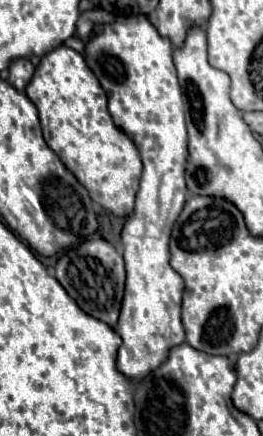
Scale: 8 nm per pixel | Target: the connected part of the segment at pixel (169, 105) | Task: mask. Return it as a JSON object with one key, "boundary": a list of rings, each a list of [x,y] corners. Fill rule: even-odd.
{"boundary":[[[116,16],[114,24],[96,24],[86,42],[84,58],[108,96],[114,124],[136,144],[144,170],[136,206],[122,228],[126,288],[116,332],[122,338],[116,366],[134,382],[158,368],[172,346],[184,342],[180,304],[184,280],[170,266],[168,240],[182,212],[188,190],[184,170],[188,160],[188,134],[184,102],[172,62],[172,42],[158,34],[148,16]]]}

